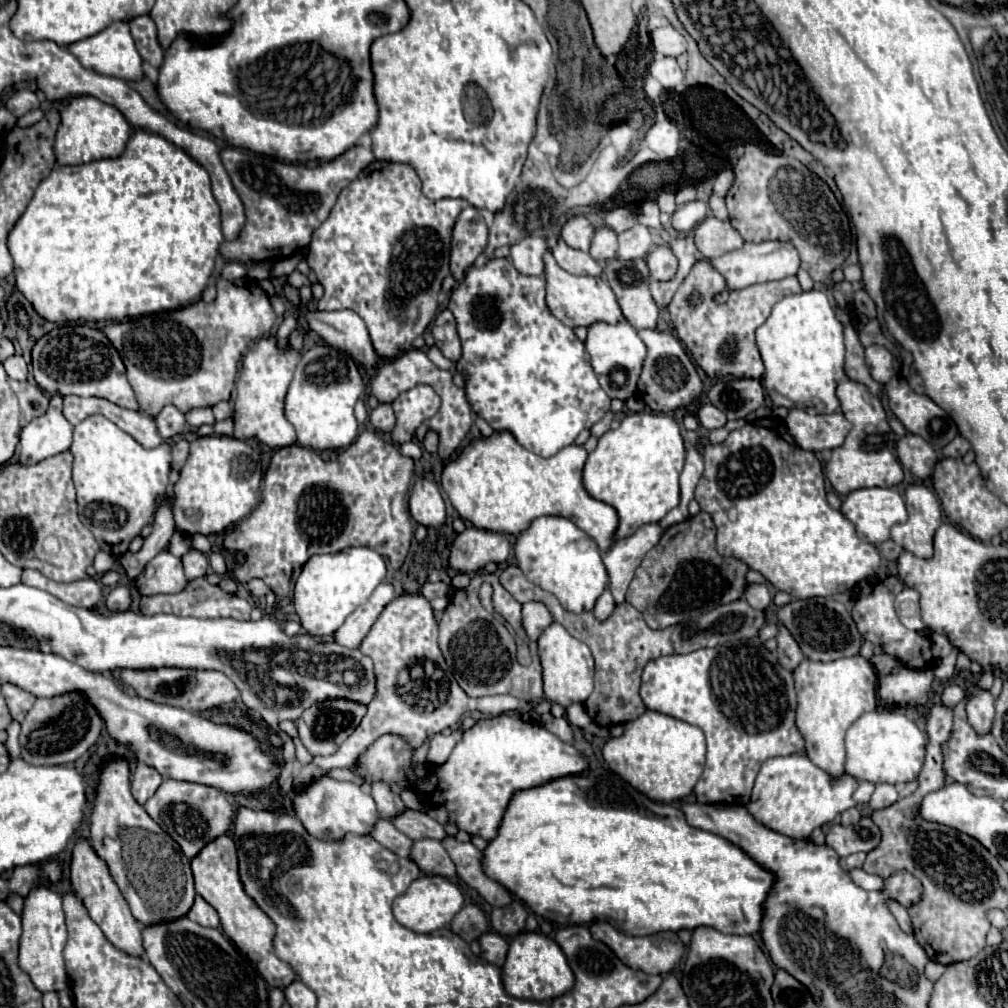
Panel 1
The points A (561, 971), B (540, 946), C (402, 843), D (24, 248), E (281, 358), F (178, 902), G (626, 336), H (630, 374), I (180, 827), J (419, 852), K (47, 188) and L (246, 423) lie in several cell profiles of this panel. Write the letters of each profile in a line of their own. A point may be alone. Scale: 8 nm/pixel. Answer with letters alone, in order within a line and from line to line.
A B
C
D K
E L
F
G H
I
J

